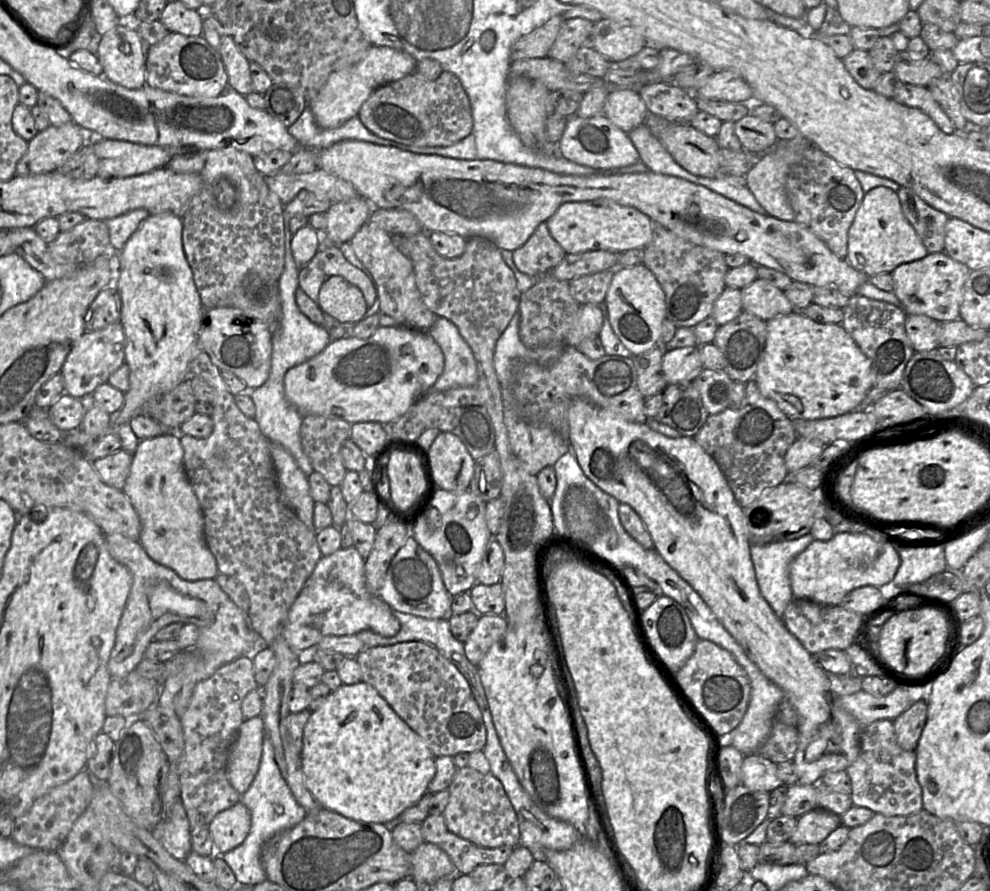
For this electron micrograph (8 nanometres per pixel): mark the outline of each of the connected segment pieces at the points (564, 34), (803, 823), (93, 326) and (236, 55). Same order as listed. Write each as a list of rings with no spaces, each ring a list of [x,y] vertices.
[[[572,18],[563,22],[548,56],[567,63],[580,49],[583,41],[591,35],[594,23],[583,18]]]
[[[814,808],[797,818],[796,828],[788,841],[794,845],[819,845],[842,824],[840,817],[829,810]]]
[[[113,286],[103,288],[84,316],[85,331],[97,331],[120,321],[120,298]]]
[[[230,36],[220,37],[218,53],[227,72],[228,85],[243,96],[254,92],[250,61],[239,51]]]

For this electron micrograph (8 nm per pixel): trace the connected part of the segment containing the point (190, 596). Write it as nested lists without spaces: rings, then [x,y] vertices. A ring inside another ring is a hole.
[[[121,534],[105,535],[105,542],[111,556],[132,575],[131,590],[108,661],[112,679],[124,677],[136,668],[144,658],[147,646],[163,627],[171,623],[196,625],[199,637],[192,649],[199,653],[200,660],[190,674],[177,674],[165,680],[155,703],[172,709],[181,718],[197,683],[212,676],[222,665],[242,656],[251,656],[260,647],[268,647],[250,626],[247,614],[223,592],[215,578],[184,580],[173,570],[153,561],[140,541],[131,540]]]

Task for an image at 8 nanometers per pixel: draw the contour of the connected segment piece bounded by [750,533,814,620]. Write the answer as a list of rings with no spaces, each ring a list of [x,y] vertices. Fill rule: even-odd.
[[[808,533],[794,540],[768,545],[750,545],[750,556],[760,593],[770,605],[775,615],[781,620],[786,606],[793,599],[789,578],[789,565],[813,541],[814,537],[811,533]]]

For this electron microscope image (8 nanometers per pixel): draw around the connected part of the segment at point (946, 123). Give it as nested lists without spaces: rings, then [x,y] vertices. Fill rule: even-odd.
[[[899,83],[892,99],[905,106],[920,109],[945,134],[950,135],[955,133],[954,124],[934,99],[928,87]]]

